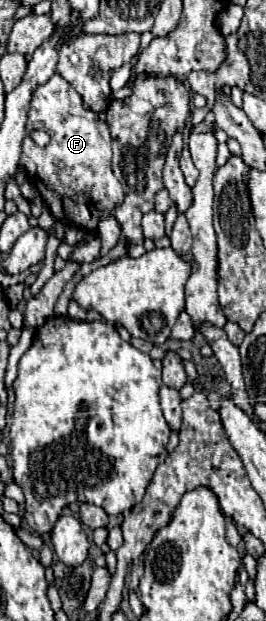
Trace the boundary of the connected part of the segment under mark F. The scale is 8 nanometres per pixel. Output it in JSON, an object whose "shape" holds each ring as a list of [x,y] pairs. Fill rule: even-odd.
{"shape":[[[55,72],[45,84],[33,88],[25,128],[27,136],[21,146],[19,166],[25,170],[27,180],[37,188],[57,222],[97,234],[99,222],[109,218],[111,210],[121,206],[125,196],[111,170],[111,136],[107,122],[99,120],[97,112],[83,108],[79,92]],[[33,130],[47,132],[51,136],[49,144],[43,148],[37,146],[29,136]]]}

